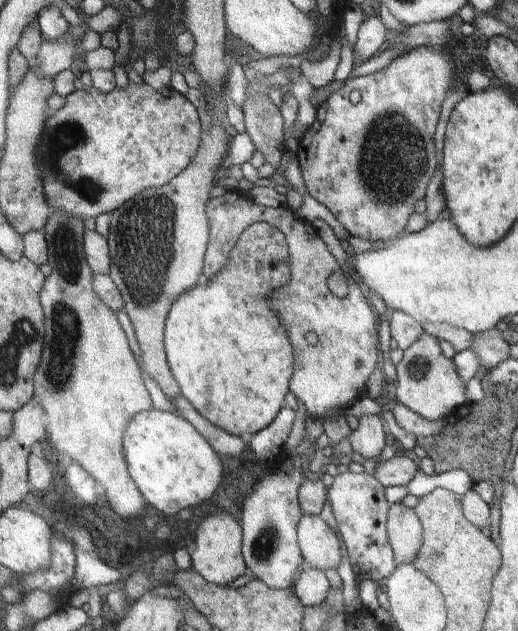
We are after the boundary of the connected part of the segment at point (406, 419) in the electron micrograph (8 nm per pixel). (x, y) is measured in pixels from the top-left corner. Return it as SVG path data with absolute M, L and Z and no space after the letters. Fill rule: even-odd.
M393 400L390 409L398 425L413 434L413 436L416 436L417 440L422 438L427 439L431 436L441 434L446 425L445 419L439 421L428 420L416 414L413 410L405 408L398 401Z

